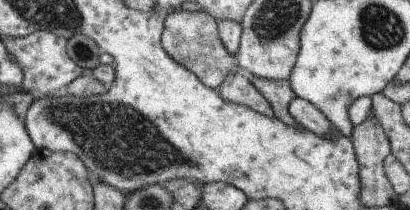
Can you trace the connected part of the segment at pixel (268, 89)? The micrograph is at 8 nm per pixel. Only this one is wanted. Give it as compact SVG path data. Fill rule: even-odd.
M243 71L243 75L249 78L269 99L269 102L272 103L271 108L273 108L273 112L275 112L274 117L283 120L287 126L291 126L291 128L295 128L295 130L299 130L299 132L307 131L293 119L291 112L289 112L291 102L297 97L297 93L293 90L290 79L275 81L257 76L251 71Z

